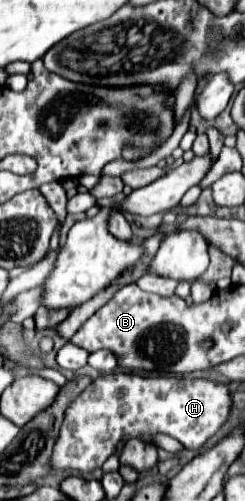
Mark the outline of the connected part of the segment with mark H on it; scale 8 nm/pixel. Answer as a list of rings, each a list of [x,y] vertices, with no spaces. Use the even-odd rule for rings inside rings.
[[[129,373],[101,375],[67,409],[51,465],[55,469],[87,473],[107,461],[119,439],[139,437],[151,441],[153,433],[167,433],[181,441],[183,447],[199,449],[223,425],[229,407],[229,389],[209,379],[141,377]]]

